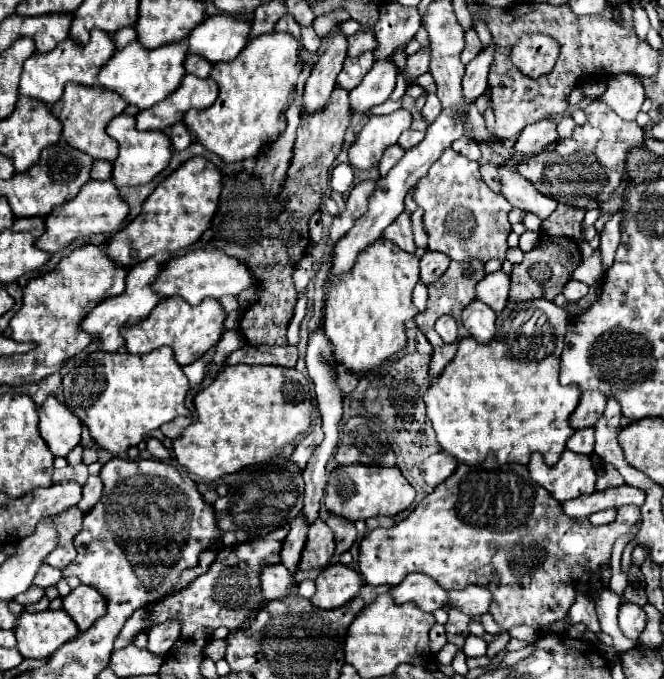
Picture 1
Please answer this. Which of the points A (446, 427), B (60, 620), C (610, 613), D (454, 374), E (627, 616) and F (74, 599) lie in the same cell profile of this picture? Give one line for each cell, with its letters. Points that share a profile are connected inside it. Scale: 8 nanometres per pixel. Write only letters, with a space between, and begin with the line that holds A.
A D
B
C
E
F

